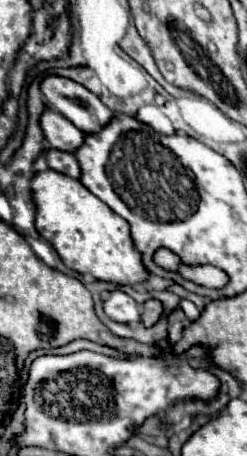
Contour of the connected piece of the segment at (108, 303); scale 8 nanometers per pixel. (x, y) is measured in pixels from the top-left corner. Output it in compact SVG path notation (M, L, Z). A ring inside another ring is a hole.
M113 290L109 300L105 300L103 308L105 308L105 314L115 322L129 324L133 320L139 320L137 302L129 294L125 294L123 290Z

